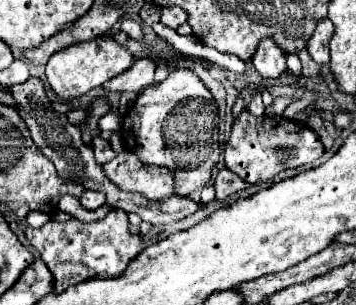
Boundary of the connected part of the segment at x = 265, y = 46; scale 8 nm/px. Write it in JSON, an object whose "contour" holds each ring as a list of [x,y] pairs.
{"contour":[[[263,37],[253,53],[253,65],[255,69],[265,77],[273,79],[279,77],[287,65],[285,65],[285,53],[279,49],[279,45],[273,41],[273,37]]]}

